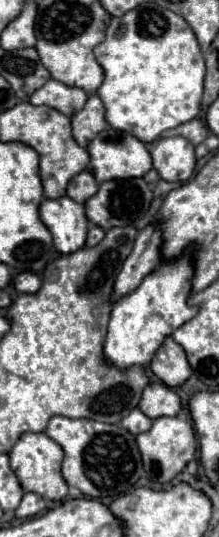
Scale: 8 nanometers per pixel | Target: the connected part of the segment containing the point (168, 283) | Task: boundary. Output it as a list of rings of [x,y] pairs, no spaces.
[[[186,251],[182,257],[178,257],[172,263],[164,263],[156,267],[136,291],[122,297],[110,313],[108,331],[104,339],[104,359],[108,365],[126,371],[134,365],[148,367],[154,351],[162,345],[164,337],[168,337],[174,329],[184,325],[188,319],[196,315],[196,307],[188,307],[190,297],[190,279],[194,275],[192,259],[188,257],[190,251]]]

